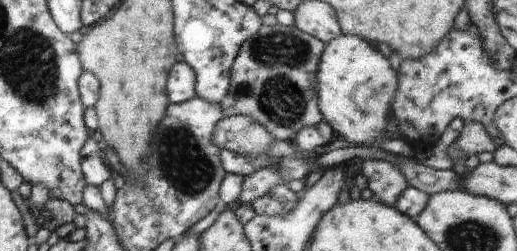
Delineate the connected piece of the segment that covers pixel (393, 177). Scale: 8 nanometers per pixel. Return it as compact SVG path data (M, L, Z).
M366 160L362 163L362 172L367 179L367 188L373 193L373 198L388 207L396 207L398 200L409 188L402 172L396 164Z

